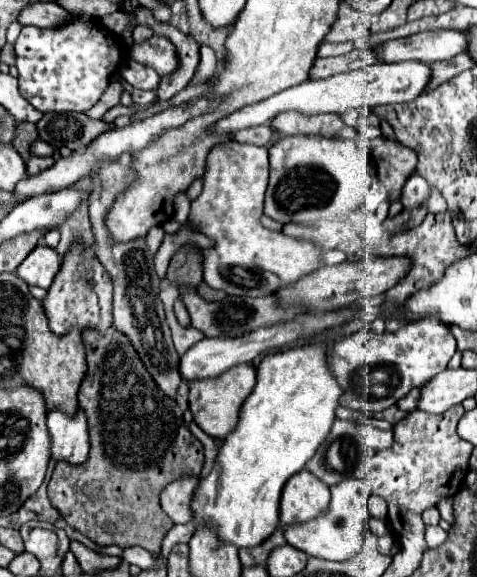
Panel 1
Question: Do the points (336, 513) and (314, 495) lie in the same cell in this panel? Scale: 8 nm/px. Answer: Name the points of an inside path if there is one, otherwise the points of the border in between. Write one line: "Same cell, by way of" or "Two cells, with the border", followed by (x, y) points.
Two cells, with the border (284, 527), (295, 525), (298, 523), (306, 523), (306, 521), (311, 521), (312, 519), (318, 517), (320, 513), (326, 511), (331, 501), (330, 486)

